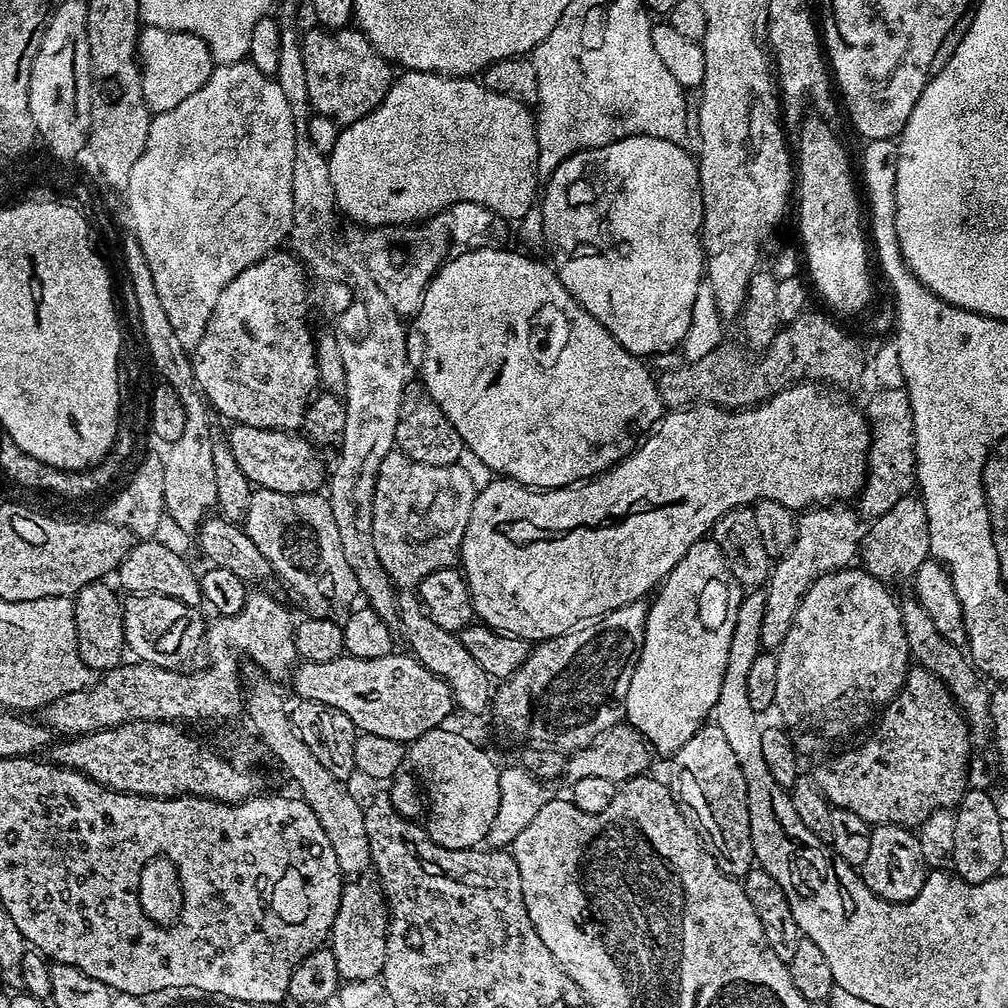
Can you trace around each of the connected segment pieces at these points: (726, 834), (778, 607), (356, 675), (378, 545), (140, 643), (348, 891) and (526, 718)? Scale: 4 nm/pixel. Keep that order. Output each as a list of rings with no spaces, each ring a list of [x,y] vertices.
[[[715,722],[705,723],[690,742],[671,757],[674,795],[687,820],[718,866],[727,876],[743,878],[754,866],[750,838],[750,810],[746,798],[746,778],[726,734]]]
[[[812,506],[801,515],[796,522],[796,540],[792,547],[784,555],[775,561],[774,567],[766,581],[766,614],[762,614],[762,638],[761,645],[768,650],[779,649],[780,644],[786,638],[790,626],[794,622],[794,614],[802,602],[802,598],[808,592],[808,587],[812,581],[821,574],[831,572],[837,568],[849,565],[858,556],[858,548],[862,539],[861,517],[851,512],[848,508],[836,508],[840,506]]]
[[[342,654],[337,660],[330,662],[305,660],[295,665],[291,676],[301,701],[342,710],[342,714],[346,714],[346,718],[350,718],[350,722],[354,722],[354,726],[360,732],[378,734],[382,738],[394,738],[405,742],[417,740],[422,734],[441,727],[445,723],[444,719],[454,712],[452,691],[447,682],[426,670],[426,666],[422,666],[420,661],[410,654],[393,654],[374,660],[362,660],[347,654]]]
[[[393,450],[382,462],[374,490],[374,550],[397,586],[416,586],[434,570],[453,567],[460,559],[462,538],[474,510],[478,489],[470,482],[470,474],[459,463],[446,466],[426,466],[414,462],[399,450]]]
[[[128,594],[122,600],[124,606],[124,642],[141,664],[153,664],[159,668],[179,669],[188,646],[200,633],[200,622],[205,618],[195,607],[158,594]]]
[[[356,880],[343,885],[338,914],[334,918],[330,947],[341,981],[372,982],[384,971],[388,941],[388,906],[375,883]]]
[[[636,600],[598,620],[555,636],[553,640],[539,641],[529,651],[524,665],[513,676],[507,677],[501,688],[499,685],[495,689],[490,705],[491,715],[496,715],[497,722],[516,740],[529,740],[535,746],[555,746],[564,754],[592,747],[592,743],[604,732],[625,719],[626,690],[630,690],[634,666],[638,666],[642,658],[648,611],[649,605],[644,600]]]

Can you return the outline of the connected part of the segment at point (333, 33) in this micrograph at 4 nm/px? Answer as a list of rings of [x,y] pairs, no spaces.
[[[355,27],[304,32],[302,45],[311,111],[325,116],[337,126],[347,126],[366,118],[392,89],[394,68]]]

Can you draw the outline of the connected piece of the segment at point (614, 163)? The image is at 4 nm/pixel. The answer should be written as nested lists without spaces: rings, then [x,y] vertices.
[[[631,136],[618,142],[610,142],[601,148],[588,148],[566,158],[566,162],[562,162],[558,170],[554,170],[554,174],[547,177],[548,189],[545,192],[543,189],[542,192],[544,239],[547,247],[552,247],[551,263],[562,286],[625,350],[637,358],[649,358],[648,356],[654,355],[655,352],[670,351],[675,344],[676,347],[683,345],[684,335],[688,332],[694,310],[694,298],[698,298],[698,290],[706,276],[702,243],[704,203],[700,189],[700,169],[693,153],[691,156],[686,149],[684,144],[675,144],[653,136]]]

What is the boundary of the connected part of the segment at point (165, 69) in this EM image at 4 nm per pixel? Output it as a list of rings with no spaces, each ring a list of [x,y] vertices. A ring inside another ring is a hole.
[[[141,27],[136,40],[136,54],[140,66],[140,85],[144,101],[153,113],[174,110],[182,98],[190,98],[208,81],[214,61],[207,44],[188,32],[171,32],[165,28]]]

